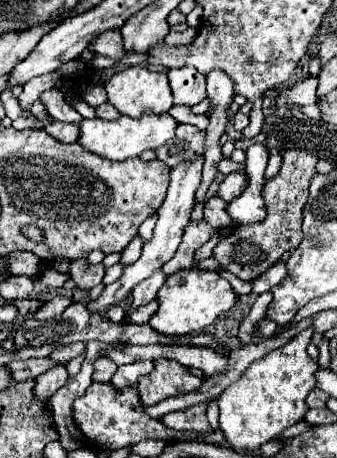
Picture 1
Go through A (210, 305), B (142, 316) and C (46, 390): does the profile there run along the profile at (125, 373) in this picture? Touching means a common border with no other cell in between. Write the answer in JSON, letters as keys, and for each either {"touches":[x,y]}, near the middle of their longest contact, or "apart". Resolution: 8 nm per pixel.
{"A":"apart","B":"apart","C":"apart"}

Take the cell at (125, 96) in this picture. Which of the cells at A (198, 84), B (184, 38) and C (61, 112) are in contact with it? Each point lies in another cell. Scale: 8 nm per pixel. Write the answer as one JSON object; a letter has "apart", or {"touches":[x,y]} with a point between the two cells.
{"A":{"touches":[170,89]},"B":"apart","C":"apart"}

